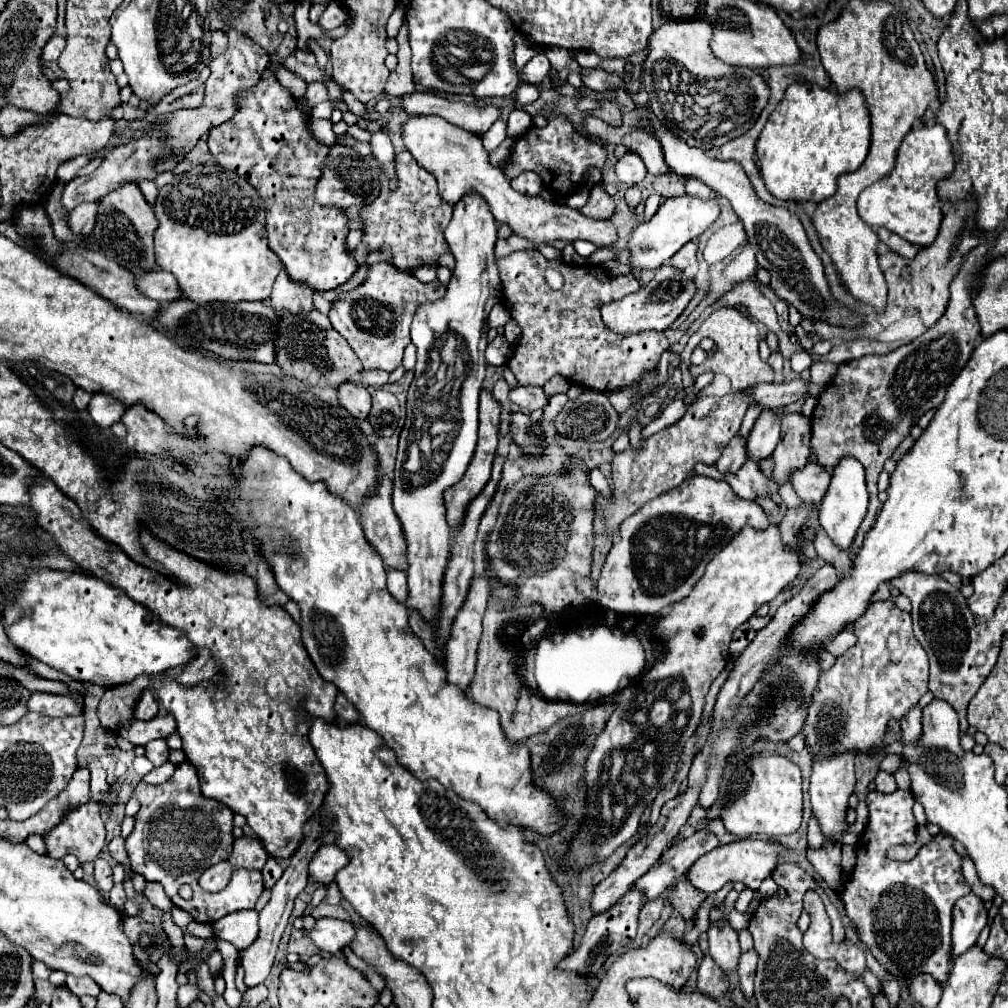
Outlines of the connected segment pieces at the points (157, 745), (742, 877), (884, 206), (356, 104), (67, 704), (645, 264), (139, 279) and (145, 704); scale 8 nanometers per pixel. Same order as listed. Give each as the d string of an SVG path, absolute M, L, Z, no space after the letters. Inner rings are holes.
M155 739L145 745L145 757L153 763L153 767L163 765L167 761L167 755L169 755L169 747L165 739Z
M743 839L729 845L719 845L707 855L703 855L691 867L687 879L705 893L715 893L727 883L745 883L749 889L759 889L761 881L773 873L779 861L789 853L789 847L781 843L773 843L767 839Z
M935 123L933 127L913 129L899 147L897 167L887 177L861 191L857 201L859 215L871 227L885 227L911 245L917 245L921 249L929 247L937 239L943 219L935 189L939 181L951 177L953 171L955 157L945 127Z
M341 87L341 97L343 97L343 101L349 105L349 111L353 113L353 115L365 115L365 105L359 101L359 99L355 99L355 97L351 97L349 95L349 91L345 91L343 87Z
M33 693L27 701L27 709L49 717L79 715L83 711L83 707L79 707L75 699L67 699L67 695L43 695L43 693Z
M691 195L669 197L657 209L657 213L643 223L637 223L629 235L629 265L633 269L659 269L669 263L669 259L691 239L699 237L719 215L717 201L699 201Z
M147 271L135 277L135 287L141 295L155 299L157 303L169 303L171 299L181 297L179 289L175 287L175 277L165 271Z
M147 689L147 691L141 693L141 697L139 697L137 705L135 705L135 717L137 717L137 719L149 721L149 719L155 717L155 713L157 713L159 707L157 707L157 701L155 701L153 697L155 697L155 695L153 695L151 689Z

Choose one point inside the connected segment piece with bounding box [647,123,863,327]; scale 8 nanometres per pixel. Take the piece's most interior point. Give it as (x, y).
(777, 237)

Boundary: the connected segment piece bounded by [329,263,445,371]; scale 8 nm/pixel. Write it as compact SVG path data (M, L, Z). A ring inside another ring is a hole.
M375 263L367 269L367 277L357 289L333 301L329 321L333 329L337 329L347 339L349 347L355 351L365 371L393 371L401 365L403 349L411 341L409 329L417 307L427 301L437 301L443 295L445 287L437 281L421 283L411 275L395 271L395 267L391 267L389 263Z

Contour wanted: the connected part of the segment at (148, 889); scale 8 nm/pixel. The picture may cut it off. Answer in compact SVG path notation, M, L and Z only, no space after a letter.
M147 883L143 895L145 895L155 907L159 907L159 909L163 909L163 911L167 911L167 913L173 909L173 903L171 903L171 899L167 899L161 883Z

